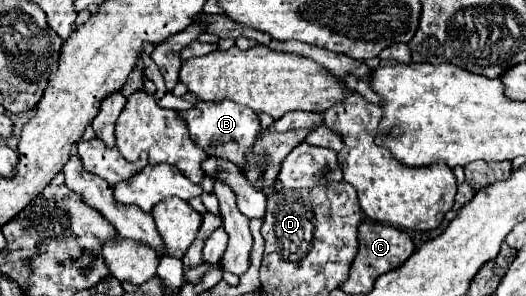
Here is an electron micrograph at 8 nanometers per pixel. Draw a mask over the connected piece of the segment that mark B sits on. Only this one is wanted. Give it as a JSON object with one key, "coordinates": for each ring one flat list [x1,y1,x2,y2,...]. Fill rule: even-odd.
{"coordinates":[[231,100,219,102,219,104,207,104,199,102,195,108,181,112,183,120,187,122,189,134,197,146,201,146,209,156,225,158,237,166,247,164,247,154,251,154,251,146,255,144,255,138,261,130,257,114,241,104,235,104]]}

